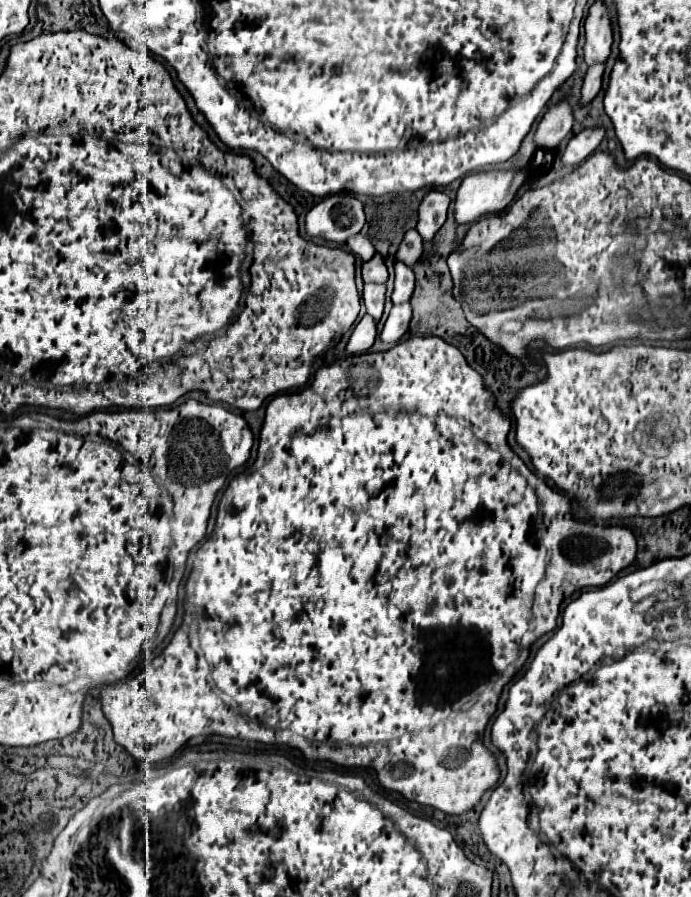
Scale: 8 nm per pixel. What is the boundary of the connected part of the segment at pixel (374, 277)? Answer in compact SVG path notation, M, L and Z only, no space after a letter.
M375 254L369 262L365 262L361 272L363 272L365 284L387 284L387 278L389 278L387 266L379 254Z

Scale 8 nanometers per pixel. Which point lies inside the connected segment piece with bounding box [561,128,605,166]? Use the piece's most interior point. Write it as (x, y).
(582, 145)

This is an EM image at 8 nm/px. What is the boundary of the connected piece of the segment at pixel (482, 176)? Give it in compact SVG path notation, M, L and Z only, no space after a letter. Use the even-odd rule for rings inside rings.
M489 170L489 172L477 172L477 174L465 176L457 190L455 222L469 224L471 220L479 220L481 216L487 216L487 214L499 214L515 198L517 190L525 182L525 176L527 176L525 170Z

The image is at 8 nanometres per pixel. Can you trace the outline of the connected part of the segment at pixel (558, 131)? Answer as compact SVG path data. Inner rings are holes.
M567 102L555 104L541 118L533 140L541 150L555 150L571 130L571 126L573 126L573 114L569 104Z

